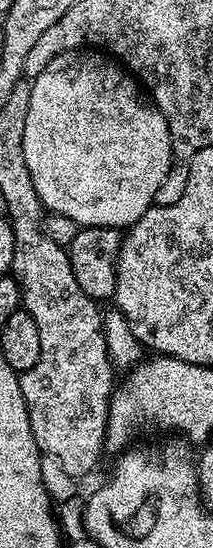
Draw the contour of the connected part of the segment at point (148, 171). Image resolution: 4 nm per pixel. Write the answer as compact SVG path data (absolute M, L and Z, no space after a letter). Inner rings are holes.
M66 50L63 54L54 56L54 60L50 60L50 64L46 64L46 68L42 68L40 75L31 79L30 85L32 88L30 109L26 111L26 132L22 132L22 152L26 152L26 168L30 168L30 180L34 182L34 192L38 192L38 200L44 206L45 211L49 215L69 217L80 228L85 226L111 226L113 228L133 226L154 205L158 188L162 188L162 180L166 180L174 161L170 128L160 109L145 95L145 99L140 95L141 87L127 69L121 68L111 57L100 52Z

